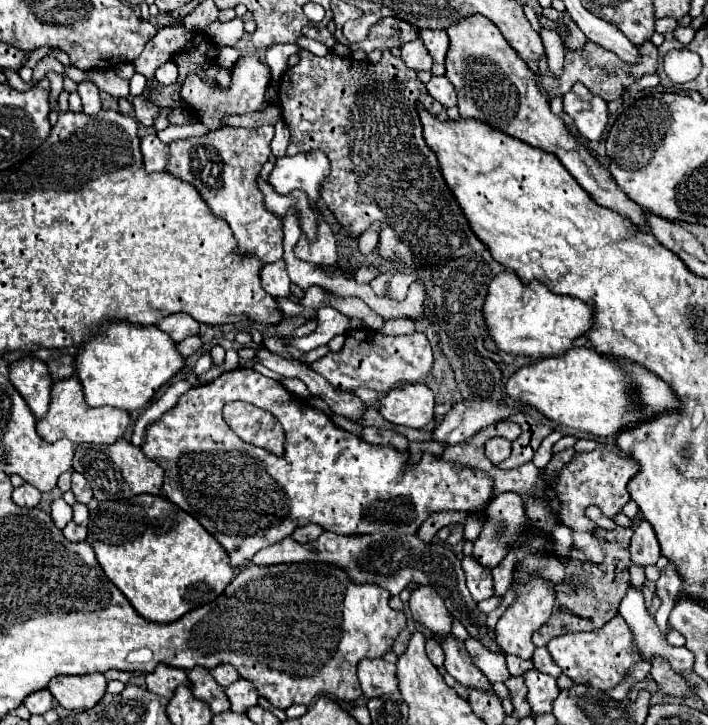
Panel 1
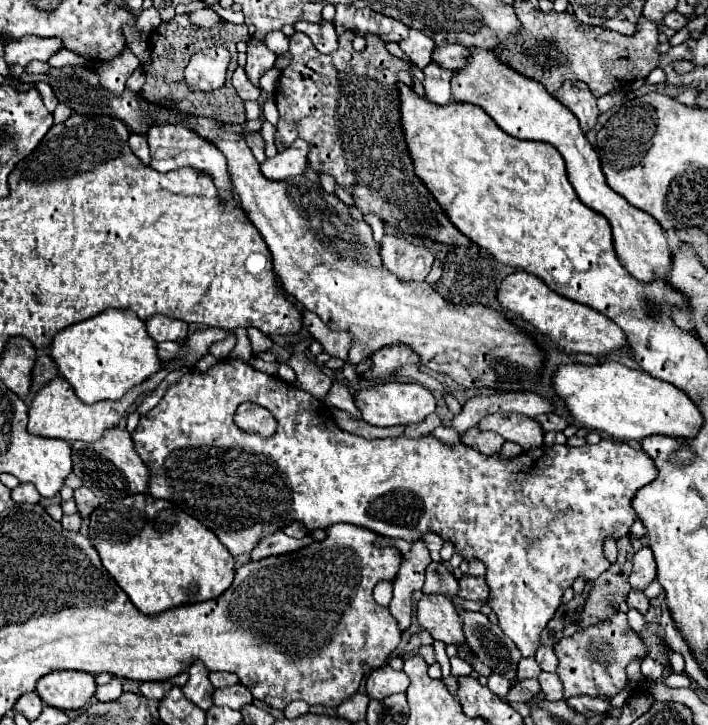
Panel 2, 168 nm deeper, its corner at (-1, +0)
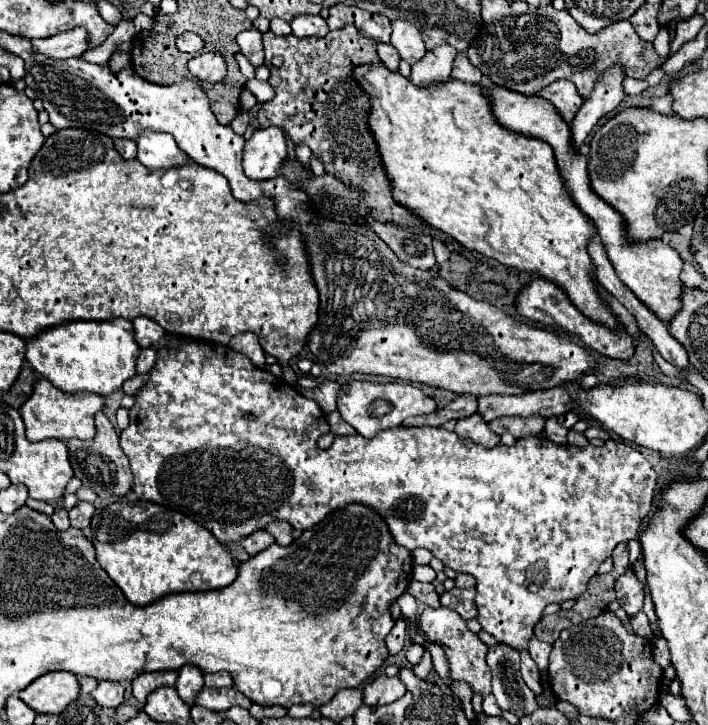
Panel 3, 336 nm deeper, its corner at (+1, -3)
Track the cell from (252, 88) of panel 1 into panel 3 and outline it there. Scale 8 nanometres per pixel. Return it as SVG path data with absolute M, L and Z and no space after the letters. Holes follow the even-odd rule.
M251 27L247 31L241 31L237 35L237 43L241 47L241 53L251 61L253 67L263 65L263 43L261 43L261 33Z

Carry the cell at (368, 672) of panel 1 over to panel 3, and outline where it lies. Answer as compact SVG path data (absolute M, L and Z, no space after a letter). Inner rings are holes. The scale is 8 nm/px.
M379 675L375 677L371 683L365 685L363 689L363 703L371 705L371 707L379 707L379 705L389 705L393 701L397 701L403 693L405 693L405 685L399 677L387 677L387 675Z

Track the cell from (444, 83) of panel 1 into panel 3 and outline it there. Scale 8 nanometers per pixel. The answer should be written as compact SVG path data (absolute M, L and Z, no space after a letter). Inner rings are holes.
M439 45L427 51L423 59L411 65L411 81L415 85L447 81L451 77L455 57L457 57L457 49L451 49L449 45Z

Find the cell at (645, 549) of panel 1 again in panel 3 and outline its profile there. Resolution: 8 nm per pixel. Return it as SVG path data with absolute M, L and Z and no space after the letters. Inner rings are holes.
M633 571L623 573L617 581L615 581L615 595L619 605L627 611L629 617L633 617L635 613L641 611L643 607L643 585L639 583L639 579L635 577Z

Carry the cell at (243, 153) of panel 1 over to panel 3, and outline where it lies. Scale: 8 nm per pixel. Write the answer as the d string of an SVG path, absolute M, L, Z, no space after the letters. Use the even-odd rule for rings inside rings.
M141 131L135 139L137 143L137 159L149 169L171 169L189 161L169 133L157 131Z

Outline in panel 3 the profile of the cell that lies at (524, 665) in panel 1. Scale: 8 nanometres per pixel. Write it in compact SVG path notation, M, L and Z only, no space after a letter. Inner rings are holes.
M525 649L521 651L521 667L519 667L519 671L521 671L521 677L523 677L525 685L527 685L535 695L539 695L539 693L541 693L539 669L537 669L535 661L529 657L529 653L527 653Z

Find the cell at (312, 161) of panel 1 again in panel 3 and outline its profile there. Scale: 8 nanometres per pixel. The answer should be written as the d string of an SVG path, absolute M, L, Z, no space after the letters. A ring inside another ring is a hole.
M277 127L257 129L243 149L243 171L251 179L273 179L287 159L285 135Z

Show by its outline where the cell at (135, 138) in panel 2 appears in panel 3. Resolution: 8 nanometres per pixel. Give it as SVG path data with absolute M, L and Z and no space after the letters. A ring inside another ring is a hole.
M113 139L113 145L123 159L135 159L137 157L137 145L133 139Z

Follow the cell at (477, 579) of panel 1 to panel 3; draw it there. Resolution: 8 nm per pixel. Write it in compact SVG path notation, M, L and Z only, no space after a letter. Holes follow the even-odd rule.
M451 589L451 591L445 591L439 601L441 601L443 607L449 607L449 609L457 611L461 615L461 619L465 619L465 621L477 617L475 589Z

